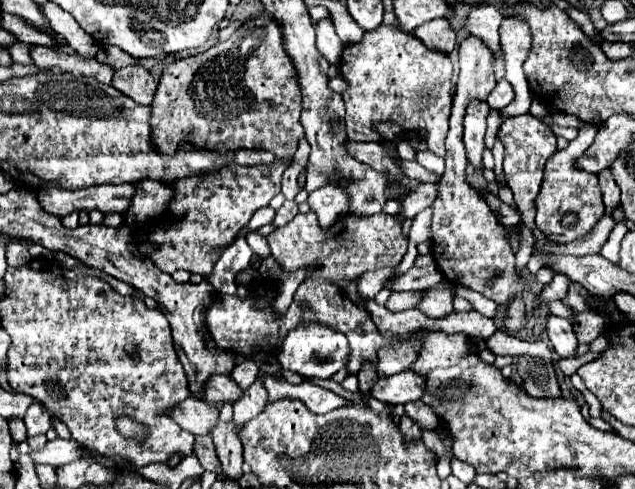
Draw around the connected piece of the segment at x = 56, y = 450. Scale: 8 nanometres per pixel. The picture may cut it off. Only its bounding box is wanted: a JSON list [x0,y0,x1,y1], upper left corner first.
[18,439,83,467]

